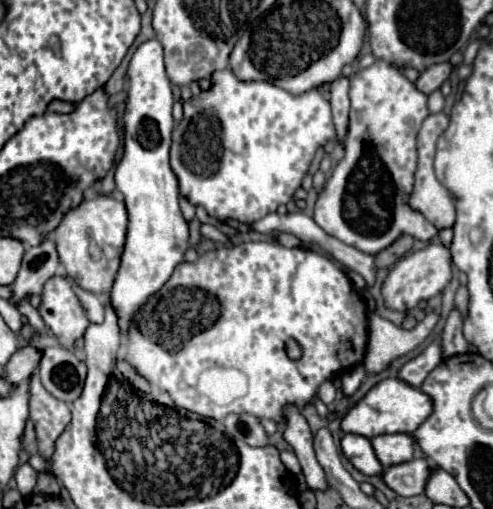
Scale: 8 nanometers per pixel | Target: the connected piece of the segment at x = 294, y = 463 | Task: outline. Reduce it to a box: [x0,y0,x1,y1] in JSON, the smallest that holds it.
[281,451,301,473]

